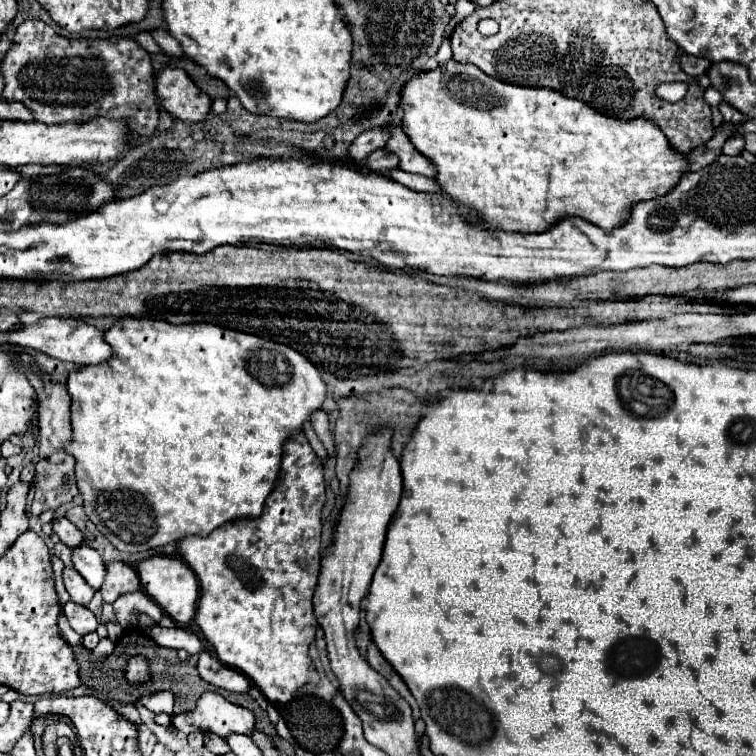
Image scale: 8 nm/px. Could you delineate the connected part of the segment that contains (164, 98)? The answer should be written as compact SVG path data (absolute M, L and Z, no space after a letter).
M161 69L155 75L155 93L161 107L175 119L199 123L211 113L211 97L183 69Z

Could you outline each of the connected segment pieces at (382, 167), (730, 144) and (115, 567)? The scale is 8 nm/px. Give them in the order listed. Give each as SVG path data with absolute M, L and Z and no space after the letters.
M379 149L379 151L373 151L367 161L365 161L365 167L369 171L391 171L399 165L399 157L395 157L395 153L387 151L387 149Z
M741 135L731 137L731 139L725 143L725 147L723 147L723 153L725 153L725 155L741 155L743 151L745 151L745 141L743 141Z
M109 561L109 563L105 563L105 569L107 569L107 573L105 573L105 581L101 585L101 595L103 595L105 603L113 603L119 595L139 589L141 581L129 565L119 563L119 561Z

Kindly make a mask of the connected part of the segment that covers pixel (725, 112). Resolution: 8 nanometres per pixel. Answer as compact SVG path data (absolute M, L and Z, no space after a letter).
M725 101L719 105L719 111L721 111L725 123L741 123L741 121L743 121L743 113L739 113L735 107L731 107L731 105L725 103Z

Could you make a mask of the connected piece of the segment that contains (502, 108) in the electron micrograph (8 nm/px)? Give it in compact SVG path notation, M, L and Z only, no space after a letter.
M447 61L439 65L435 71L415 75L403 89L401 97L401 109L403 109L403 131L411 139L411 143L427 157L431 163L439 169L437 173L437 183L439 187L457 203L469 205L487 225L489 229L505 229L505 231L517 231L517 233L543 233L547 231L553 223L559 223L565 217L583 217L585 221L603 227L603 231L611 231L623 221L627 221L633 203L647 201L651 197L661 197L663 193L669 193L683 177L687 171L689 159L683 153L675 153L671 149L667 137L663 131L657 129L657 125L647 119L647 117L635 117L631 121L617 121L615 117L603 115L597 109L591 109L587 103L579 99L569 99L559 91L553 89L533 89L533 87L519 87L519 85L509 85L503 81L497 81L489 75L485 75L479 67L471 63L455 63Z

